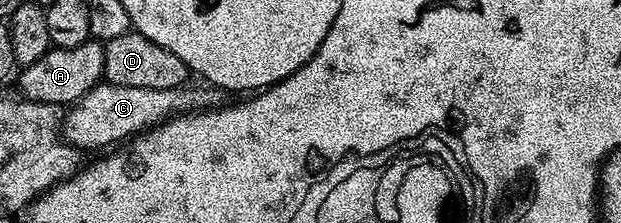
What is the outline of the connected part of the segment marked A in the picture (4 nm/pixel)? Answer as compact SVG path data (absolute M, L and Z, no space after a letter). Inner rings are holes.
M91 38L80 46L71 48L51 47L49 52L40 58L40 62L32 62L21 69L21 95L27 100L69 106L74 104L88 90L92 90L104 80L105 47L99 41Z

